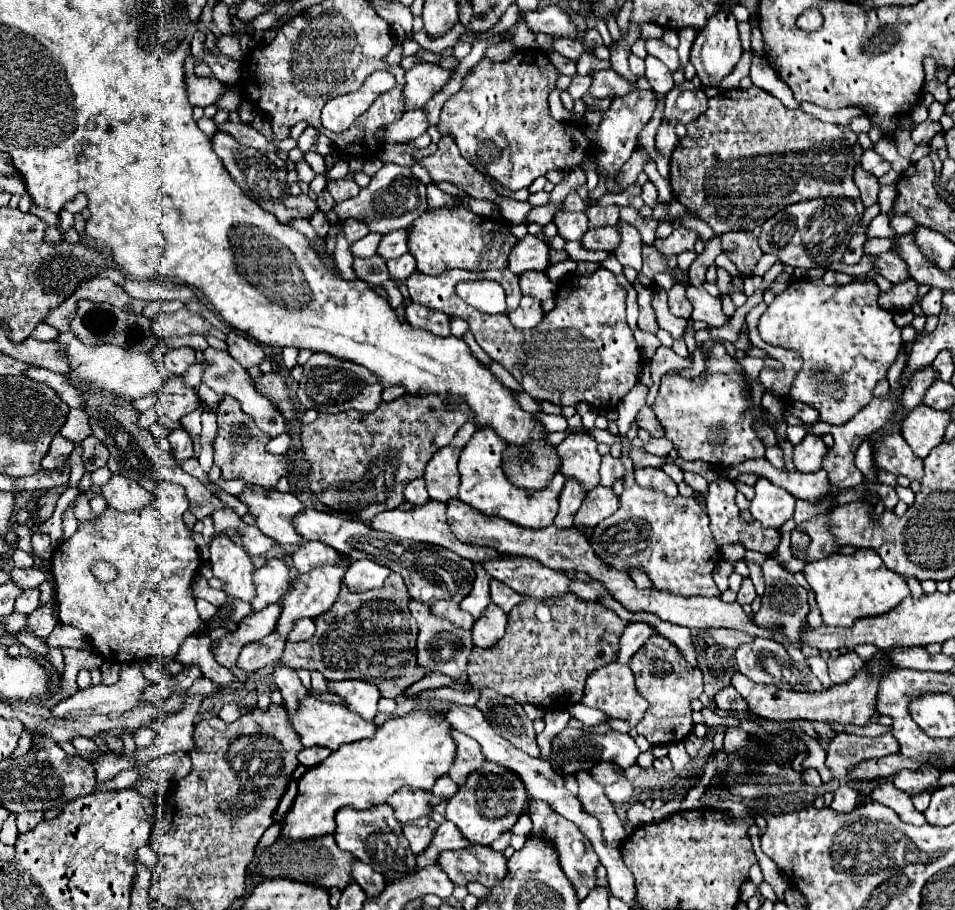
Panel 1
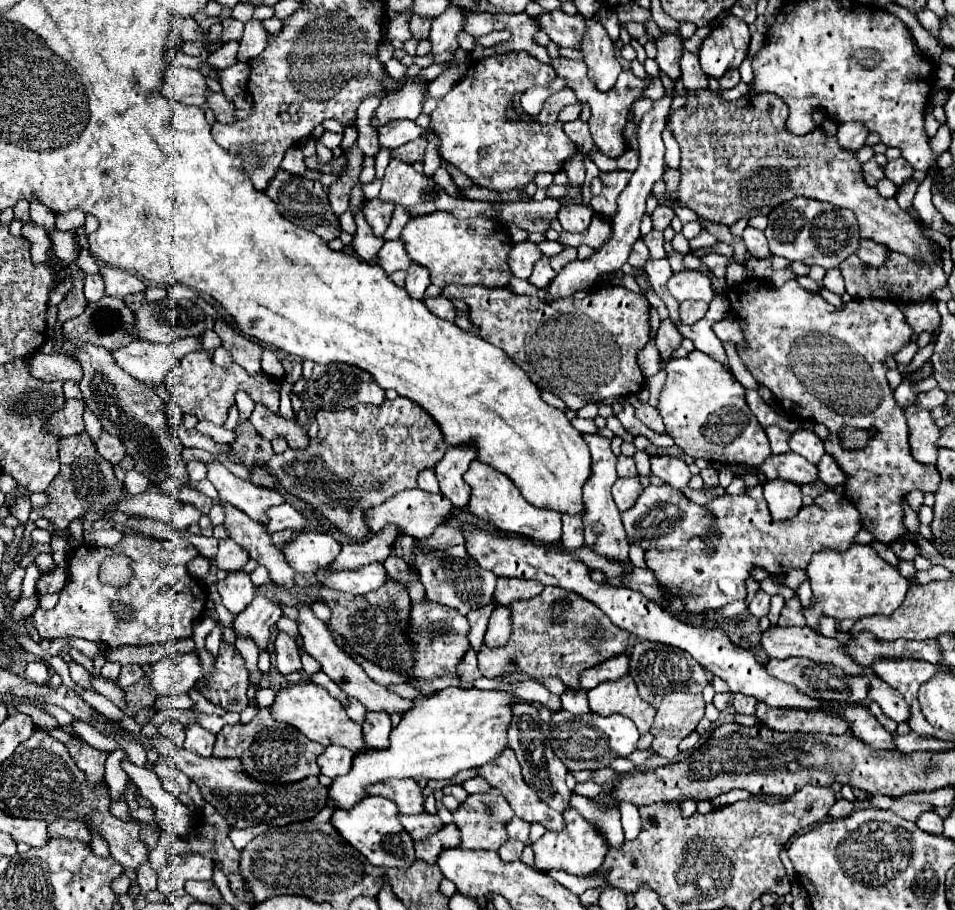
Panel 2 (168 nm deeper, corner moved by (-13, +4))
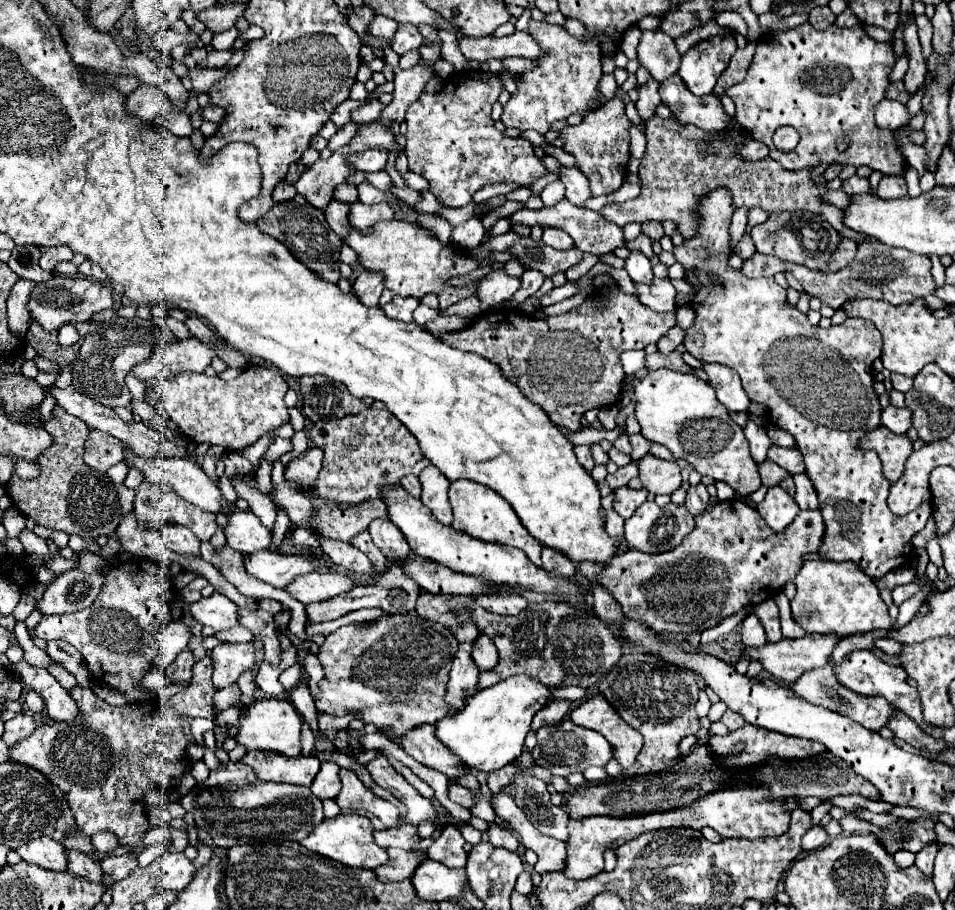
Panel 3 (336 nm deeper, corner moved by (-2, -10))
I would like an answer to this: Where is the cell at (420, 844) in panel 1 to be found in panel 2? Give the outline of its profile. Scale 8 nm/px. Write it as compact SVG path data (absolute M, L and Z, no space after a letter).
M422 812L422 814L414 814L414 816L402 816L400 818L404 830L414 838L414 840L422 840L426 836L436 834L442 828L442 820L434 814Z

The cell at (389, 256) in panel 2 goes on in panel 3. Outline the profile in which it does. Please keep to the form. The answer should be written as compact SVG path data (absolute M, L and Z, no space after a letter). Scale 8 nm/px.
M361 270L357 280L353 282L353 290L365 306L377 306L383 288L385 288L385 284L383 284L383 274L381 272Z

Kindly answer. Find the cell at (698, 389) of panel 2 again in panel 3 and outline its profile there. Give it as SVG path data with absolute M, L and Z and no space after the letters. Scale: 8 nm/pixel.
M665 368L655 370L635 388L635 402L635 416L647 440L667 446L675 458L687 460L701 476L727 482L739 496L747 496L761 486L759 466L751 458L743 428L731 420L705 380Z

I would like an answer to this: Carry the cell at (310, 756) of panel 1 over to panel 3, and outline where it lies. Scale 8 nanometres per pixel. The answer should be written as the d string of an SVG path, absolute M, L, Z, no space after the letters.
M323 760L321 762L321 770L317 772L313 784L311 784L311 792L325 800L325 798L335 798L339 794L339 788L341 788L341 780L339 780L339 766L335 762L329 762L329 760Z

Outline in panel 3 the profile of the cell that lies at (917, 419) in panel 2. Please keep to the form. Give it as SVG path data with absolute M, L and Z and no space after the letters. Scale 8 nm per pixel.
M885 426L877 428L875 432L869 432L859 440L859 448L871 450L875 448L879 452L879 458L883 460L883 472L891 482L897 482L903 476L905 462L913 452L913 442L907 434L893 434Z

